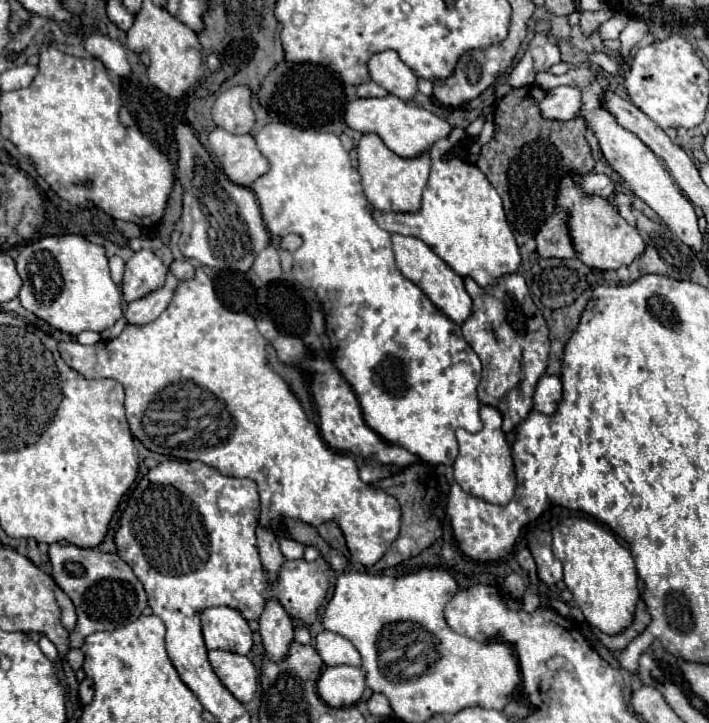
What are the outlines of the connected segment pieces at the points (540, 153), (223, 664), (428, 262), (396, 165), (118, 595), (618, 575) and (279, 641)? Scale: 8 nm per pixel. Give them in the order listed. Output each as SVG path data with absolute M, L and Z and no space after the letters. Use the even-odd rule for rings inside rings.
M539 85L511 89L495 109L495 135L483 145L477 167L489 177L489 183L503 199L505 215L517 245L525 245L543 225L543 199L545 219L555 213L557 183L563 173L589 173L595 165L591 161L591 147L585 139L585 121L547 121L539 115L539 101L545 91Z
M209 651L209 661L221 683L241 701L249 703L257 691L257 669L245 655L231 651Z
M393 235L393 251L395 251L395 263L397 269L409 279L413 281L417 287L423 289L423 293L455 323L463 323L465 317L471 313L471 297L467 295L465 287L463 287L463 279L443 261L439 259L429 245L425 245L421 239L417 237L405 237L405 235Z
M365 133L357 145L359 173L365 197L383 211L417 211L421 207L421 193L429 179L431 159L429 151L417 157L399 157L393 153L377 133Z
M59 541L49 545L49 559L53 565L55 583L71 597L77 609L77 627L71 635L71 647L79 649L83 639L95 631L113 631L141 617L147 607L147 595L139 579L133 575L131 567L111 553L101 553L99 549L83 549L71 545L69 541Z
M567 517L553 533L553 555L563 563L565 585L573 593L585 619L607 635L621 633L631 621L639 599L637 571L631 553L617 543L615 535L599 523Z
M267 601L267 607L259 619L259 633L263 637L265 655L279 663L287 657L293 643L293 621L277 601Z

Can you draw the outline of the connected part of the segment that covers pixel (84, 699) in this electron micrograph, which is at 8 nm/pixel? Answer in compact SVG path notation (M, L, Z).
M83 679L79 683L79 699L85 705L89 705L89 701L93 701L93 681L91 679Z

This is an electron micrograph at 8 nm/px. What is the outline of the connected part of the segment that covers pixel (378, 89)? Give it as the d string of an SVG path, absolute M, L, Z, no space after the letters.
M367 81L357 87L357 97L385 97L385 95L389 95L387 89L377 85L375 81Z

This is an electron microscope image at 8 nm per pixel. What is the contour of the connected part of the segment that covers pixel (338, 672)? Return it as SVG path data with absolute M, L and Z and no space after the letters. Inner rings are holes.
M327 667L317 681L319 697L331 707L349 707L361 699L363 691L365 673L361 671L361 667Z

